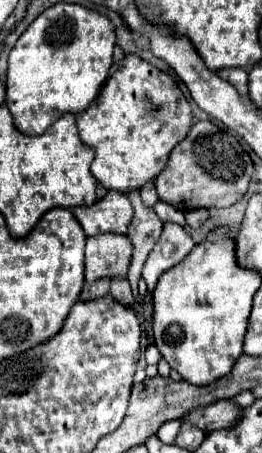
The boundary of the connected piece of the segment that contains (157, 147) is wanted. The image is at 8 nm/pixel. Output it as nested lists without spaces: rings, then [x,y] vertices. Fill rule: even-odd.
[[[125,55],[115,63],[95,103],[77,115],[81,141],[95,149],[93,177],[105,189],[121,193],[141,189],[147,181],[153,181],[165,167],[171,149],[185,139],[191,125],[191,107],[179,85],[137,55]]]

